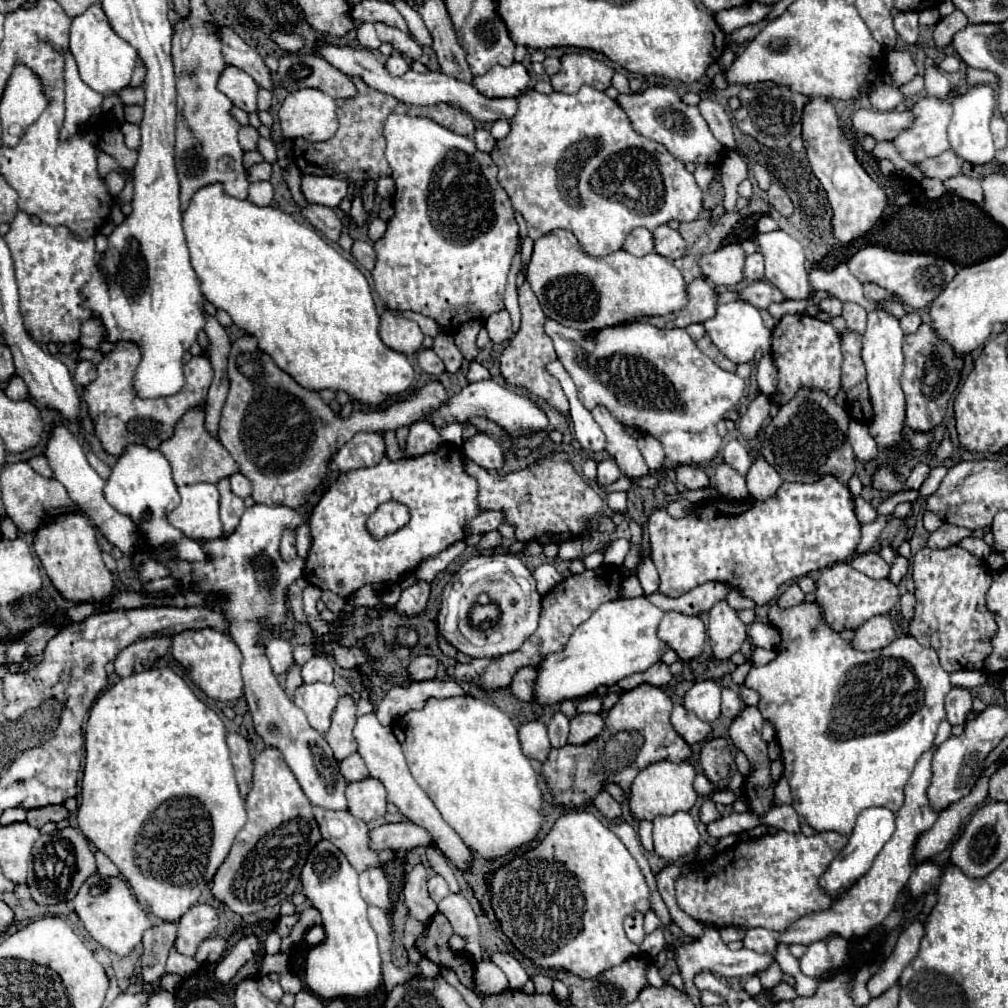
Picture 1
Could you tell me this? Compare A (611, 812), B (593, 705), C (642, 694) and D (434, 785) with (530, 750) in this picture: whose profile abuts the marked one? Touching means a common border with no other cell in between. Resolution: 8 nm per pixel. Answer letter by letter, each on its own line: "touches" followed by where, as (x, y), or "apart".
A: apart
B: apart
C: touches (546, 756)
D: touches (521, 746)

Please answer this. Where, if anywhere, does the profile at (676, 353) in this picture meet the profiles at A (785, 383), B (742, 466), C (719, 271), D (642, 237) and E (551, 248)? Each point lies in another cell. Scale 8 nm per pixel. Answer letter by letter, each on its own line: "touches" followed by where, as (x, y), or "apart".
A: apart
B: touches (721, 448)
C: apart
D: apart
E: touches (586, 329)

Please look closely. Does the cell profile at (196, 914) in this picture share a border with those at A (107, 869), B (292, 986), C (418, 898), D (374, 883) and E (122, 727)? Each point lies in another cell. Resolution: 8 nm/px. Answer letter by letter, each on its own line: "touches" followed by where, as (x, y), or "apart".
A: apart
B: apart
C: apart
D: apart
E: touches (186, 911)

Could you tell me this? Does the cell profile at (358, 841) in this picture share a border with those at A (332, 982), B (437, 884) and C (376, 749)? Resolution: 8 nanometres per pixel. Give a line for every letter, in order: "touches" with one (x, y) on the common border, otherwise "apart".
A: touches (342, 853)
B: apart
C: apart

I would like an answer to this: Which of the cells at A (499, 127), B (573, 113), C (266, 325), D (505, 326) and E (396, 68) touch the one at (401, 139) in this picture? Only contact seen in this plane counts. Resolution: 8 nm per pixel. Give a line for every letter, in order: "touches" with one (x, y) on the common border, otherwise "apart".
A: apart
B: touches (499, 182)
C: touches (371, 286)
D: touches (493, 313)
E: apart

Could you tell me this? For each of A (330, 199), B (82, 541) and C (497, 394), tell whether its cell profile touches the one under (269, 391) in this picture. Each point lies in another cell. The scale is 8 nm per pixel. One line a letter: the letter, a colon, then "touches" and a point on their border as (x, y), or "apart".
A: apart
B: apart
C: touches (434, 408)

